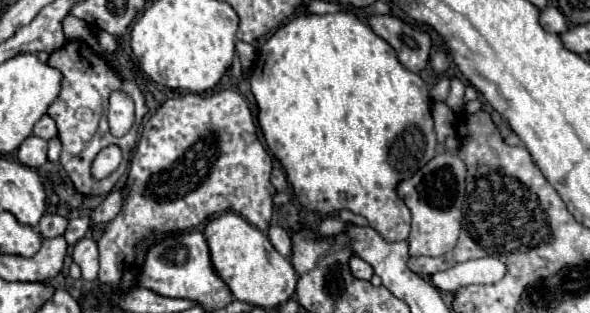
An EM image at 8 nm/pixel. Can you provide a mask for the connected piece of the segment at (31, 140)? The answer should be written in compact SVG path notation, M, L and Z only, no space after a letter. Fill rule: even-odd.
M29 135L21 143L21 147L17 151L17 157L19 157L19 161L23 165L33 167L33 169L45 165L47 163L47 141L45 139L39 139L35 135Z

